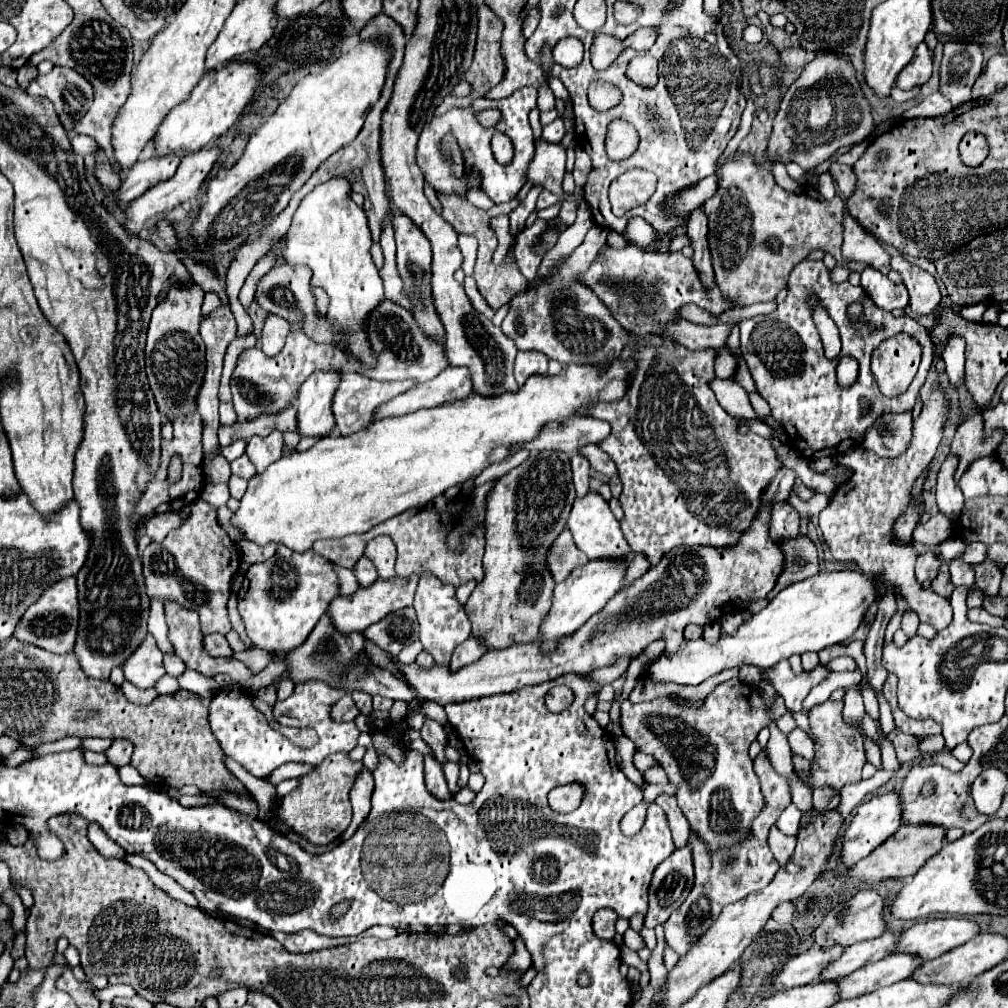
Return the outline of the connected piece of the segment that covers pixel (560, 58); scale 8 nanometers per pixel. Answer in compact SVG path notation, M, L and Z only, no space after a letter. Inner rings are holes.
M575 37L559 39L559 43L553 47L553 57L555 57L555 63L559 63L565 69L577 67L583 59L583 45Z

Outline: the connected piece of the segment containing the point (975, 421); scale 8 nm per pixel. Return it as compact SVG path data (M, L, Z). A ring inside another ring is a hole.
M981 411L971 415L965 423L961 423L957 427L957 433L955 433L955 439L951 445L951 451L959 455L959 469L957 469L955 479L959 479L963 475L963 471L967 469L967 465L971 461L993 455L993 451L1001 439L1003 439L1003 433L997 431L991 439L983 441L983 415L981 415Z

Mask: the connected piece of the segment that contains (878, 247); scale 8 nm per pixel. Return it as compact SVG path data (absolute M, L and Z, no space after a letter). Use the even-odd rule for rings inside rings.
M845 211L845 221L843 221L843 257L847 261L861 261L883 275L891 271L891 255L885 251L885 247L871 235L867 229L863 229L851 215Z

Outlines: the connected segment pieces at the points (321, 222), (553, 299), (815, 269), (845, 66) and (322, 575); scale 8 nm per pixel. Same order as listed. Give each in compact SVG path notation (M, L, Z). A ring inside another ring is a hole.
M331 179L317 185L303 197L293 215L293 223L285 235L283 257L289 265L307 265L313 271L311 285L323 287L329 295L327 317L333 325L333 343L357 357L365 365L373 365L375 357L365 333L371 311L385 299L383 281L371 259L371 231L367 217L351 197L351 185L347 179Z
M597 229L599 233L587 233L585 241L571 253L571 257L559 267L559 273L549 277L541 287L529 289L525 293L519 293L511 301L511 311L507 313L501 329L507 337L511 337L521 351L541 351L549 359L555 359L561 363L561 367L569 367L571 363L577 365L593 365L599 371L605 371L609 367L609 353L615 351L615 355L621 353L625 345L637 345L637 347L658 347L663 342L660 337L647 335L646 338L635 341L631 333L627 333L603 303L591 293L587 287L575 283L575 277L579 273L585 273L599 253L599 249L605 245L607 229Z
M803 261L795 267L795 271L789 277L789 293L781 305L769 315L757 315L751 319L745 319L739 323L741 329L741 355L753 375L755 387L761 393L761 397L769 403L771 415L783 425L787 433L787 441L793 443L791 447L797 449L805 459L821 459L821 457L833 457L841 455L849 445L855 445L863 439L863 431L875 423L875 419L887 411L911 411L915 405L915 399L919 395L919 389L925 381L929 367L933 363L933 343L929 337L929 331L917 323L913 317L893 317L889 311L879 309L863 287L853 287L851 283L833 283L829 277L829 269L823 265L823 261ZM851 303L863 305L863 327L861 323L853 323L847 315L847 309ZM817 305L825 307L829 317L835 321L835 325L841 331L843 351L841 357L853 355L859 361L859 377L857 383L851 387L841 387L837 383L837 363L839 359L827 359L823 355L823 343L819 337L819 331L811 319L813 307ZM867 319L871 325L879 325L881 329L867 333ZM899 331L907 331L919 339L922 347L922 357L919 371L905 395L899 395L897 399L887 399L885 395L879 395L879 387L869 369L871 363L871 351L879 347L883 339L889 339L891 335L897 335ZM867 397L871 407L869 411L861 409L861 399Z
M821 53L805 65L801 77L787 89L775 117L767 155L773 163L795 161L803 169L813 169L837 149L863 141L873 129L871 109L859 89L853 65L835 53Z
M279 545L269 561L255 563L245 573L243 589L239 591L239 613L245 621L247 635L257 649L287 653L307 639L337 595L339 579L327 559L313 549L295 553L289 547Z

